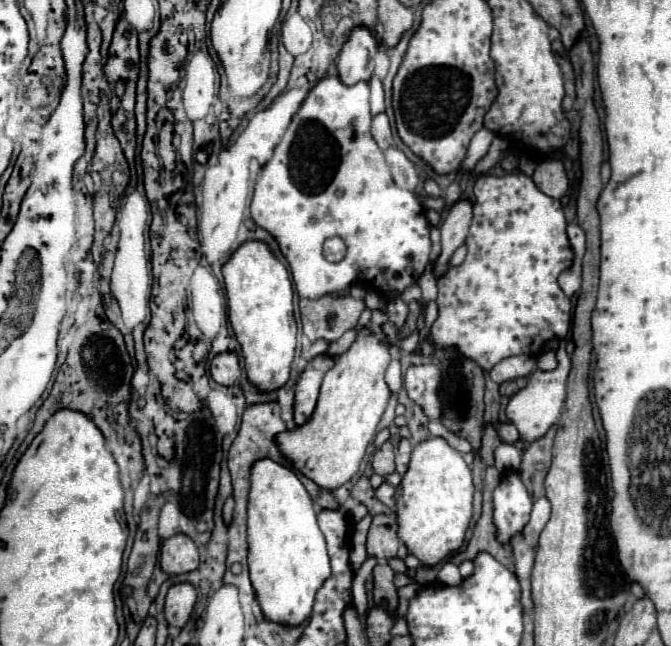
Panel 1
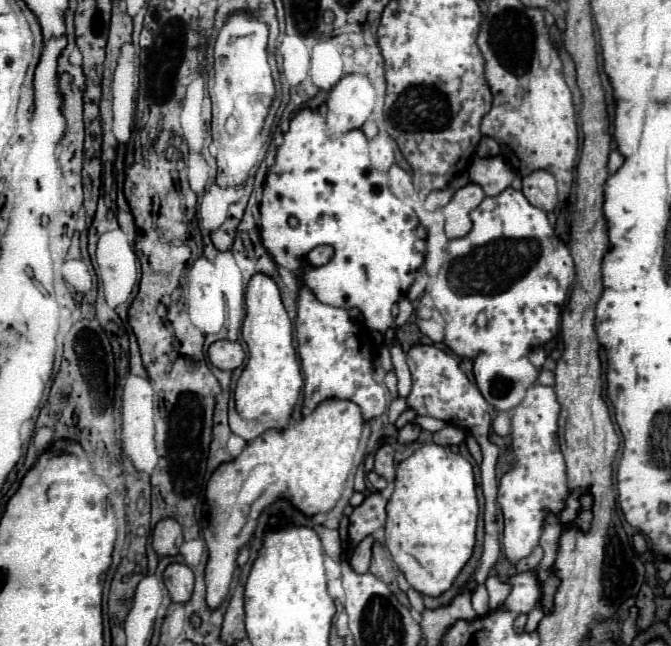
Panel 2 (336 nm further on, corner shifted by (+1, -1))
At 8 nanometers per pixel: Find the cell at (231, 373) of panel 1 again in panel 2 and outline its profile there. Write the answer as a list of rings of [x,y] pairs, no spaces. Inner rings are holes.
[[[216,341],[210,345],[208,349],[208,359],[214,367],[222,369],[222,371],[234,371],[236,367],[240,367],[246,359],[244,349],[240,343],[232,343],[232,341]]]

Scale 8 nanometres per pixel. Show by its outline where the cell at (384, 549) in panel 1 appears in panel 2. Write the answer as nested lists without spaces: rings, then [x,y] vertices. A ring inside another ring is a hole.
[[[366,537],[364,541],[358,543],[358,547],[354,549],[352,557],[350,557],[350,567],[356,573],[366,573],[370,567],[370,557],[372,557],[372,545],[374,545],[374,537]]]

